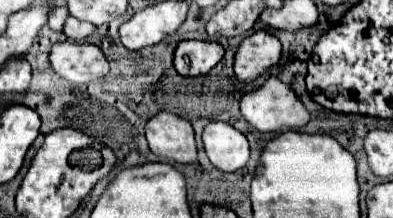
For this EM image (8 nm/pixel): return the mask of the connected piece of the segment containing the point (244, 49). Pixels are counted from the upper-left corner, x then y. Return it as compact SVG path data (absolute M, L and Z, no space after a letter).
M254 31L244 37L234 55L234 73L240 81L250 83L280 59L280 41L270 31Z

